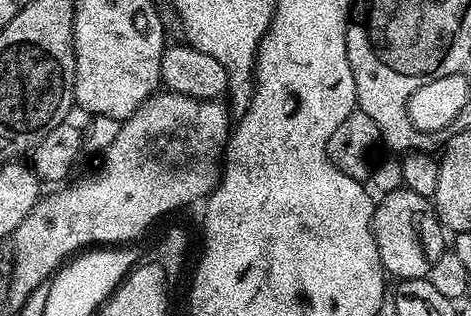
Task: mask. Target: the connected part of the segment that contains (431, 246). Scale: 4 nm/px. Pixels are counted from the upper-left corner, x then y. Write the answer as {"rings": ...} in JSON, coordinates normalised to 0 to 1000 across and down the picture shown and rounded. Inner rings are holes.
{"rings":[[[847,598],[800,633],[794,661],[794,759],[807,801],[811,851],[822,873],[839,886],[907,880],[917,839],[926,839],[941,794],[949,791],[951,756],[945,750],[919,639],[892,623],[892,611]]]}

